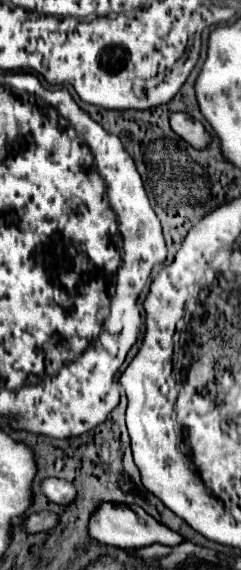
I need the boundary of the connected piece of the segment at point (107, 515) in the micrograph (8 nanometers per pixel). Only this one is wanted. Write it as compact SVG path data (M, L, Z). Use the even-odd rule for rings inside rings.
M102 504L90 520L90 534L92 538L104 542L104 544L112 544L112 546L120 546L120 548L144 548L150 544L164 544L164 546L176 546L182 544L184 538L174 532L168 530L164 524L156 522L148 512L144 512L138 506L122 506L122 504Z

